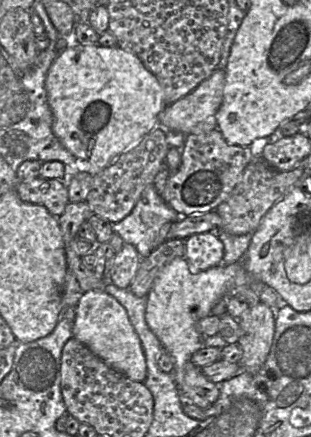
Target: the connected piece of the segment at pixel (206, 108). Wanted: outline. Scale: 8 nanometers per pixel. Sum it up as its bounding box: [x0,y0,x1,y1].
[157,68,225,134]

